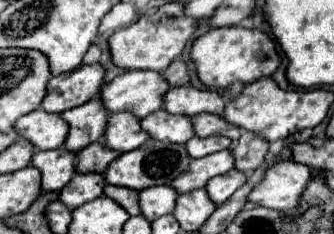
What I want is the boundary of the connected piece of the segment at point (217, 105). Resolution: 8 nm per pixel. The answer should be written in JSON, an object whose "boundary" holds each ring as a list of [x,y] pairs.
{"boundary":[[[172,87],[168,95],[164,95],[164,111],[172,115],[194,117],[198,113],[224,113],[224,101],[216,91],[196,89],[196,87]]]}

